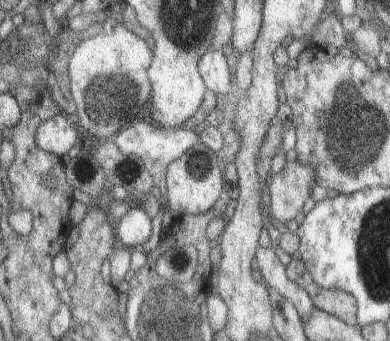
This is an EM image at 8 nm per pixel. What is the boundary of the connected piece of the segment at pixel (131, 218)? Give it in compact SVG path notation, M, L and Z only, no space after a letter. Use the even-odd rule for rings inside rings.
M130 208L130 212L126 212L122 218L114 220L116 226L116 238L122 242L124 248L134 248L136 244L144 244L152 232L152 218L148 218L148 214L142 208Z

